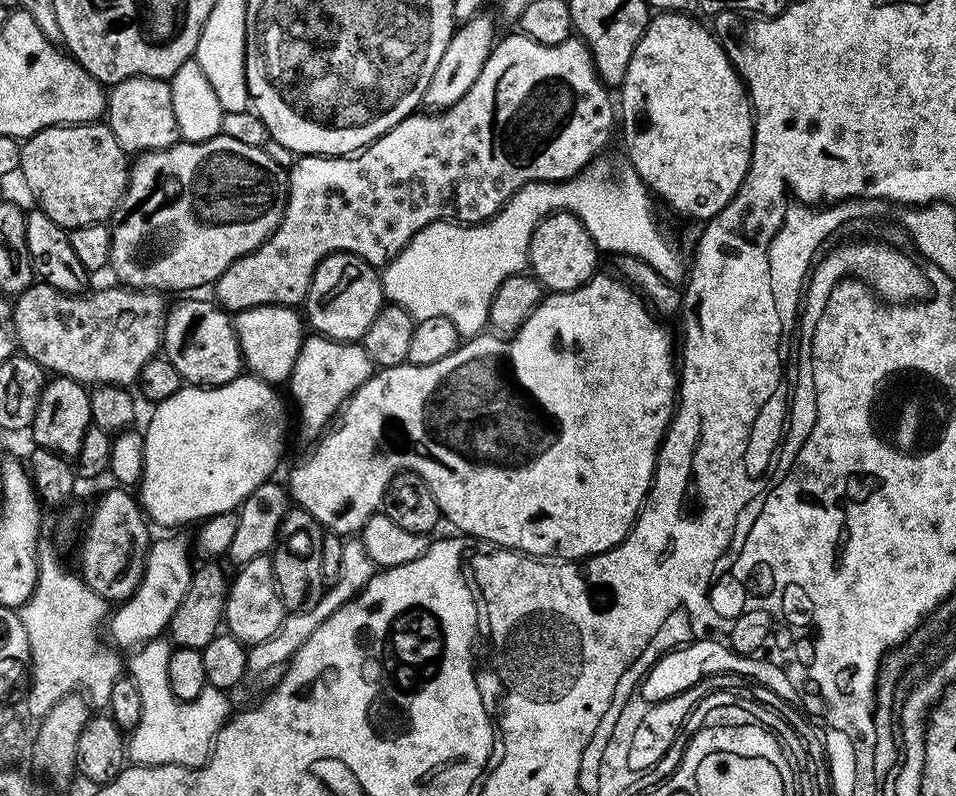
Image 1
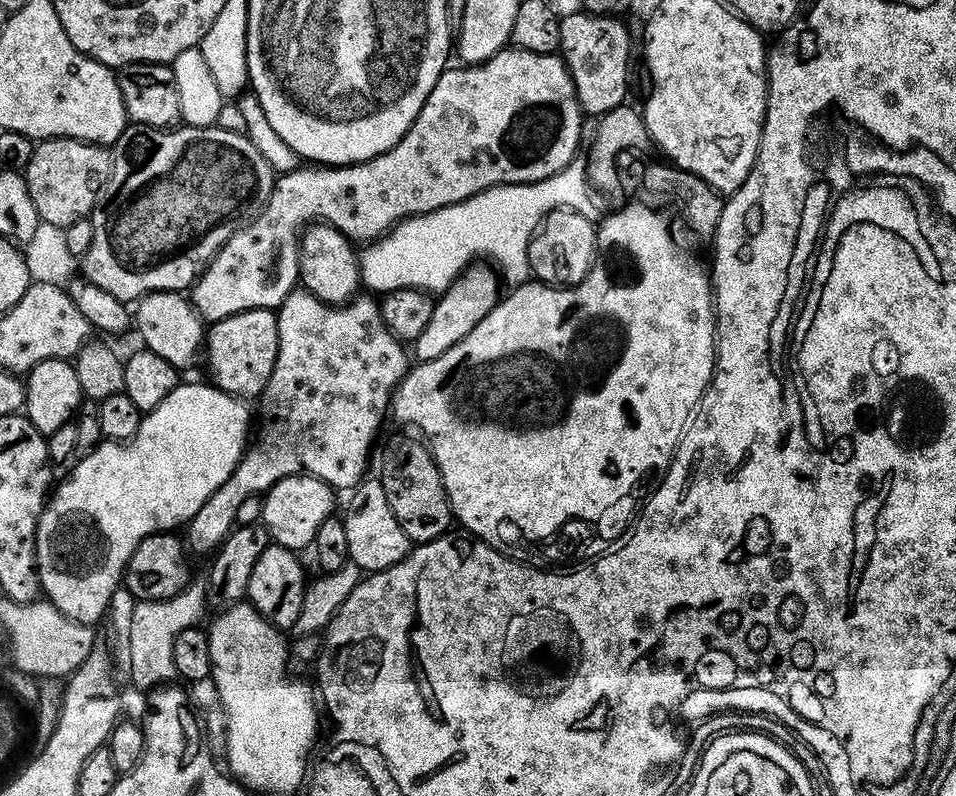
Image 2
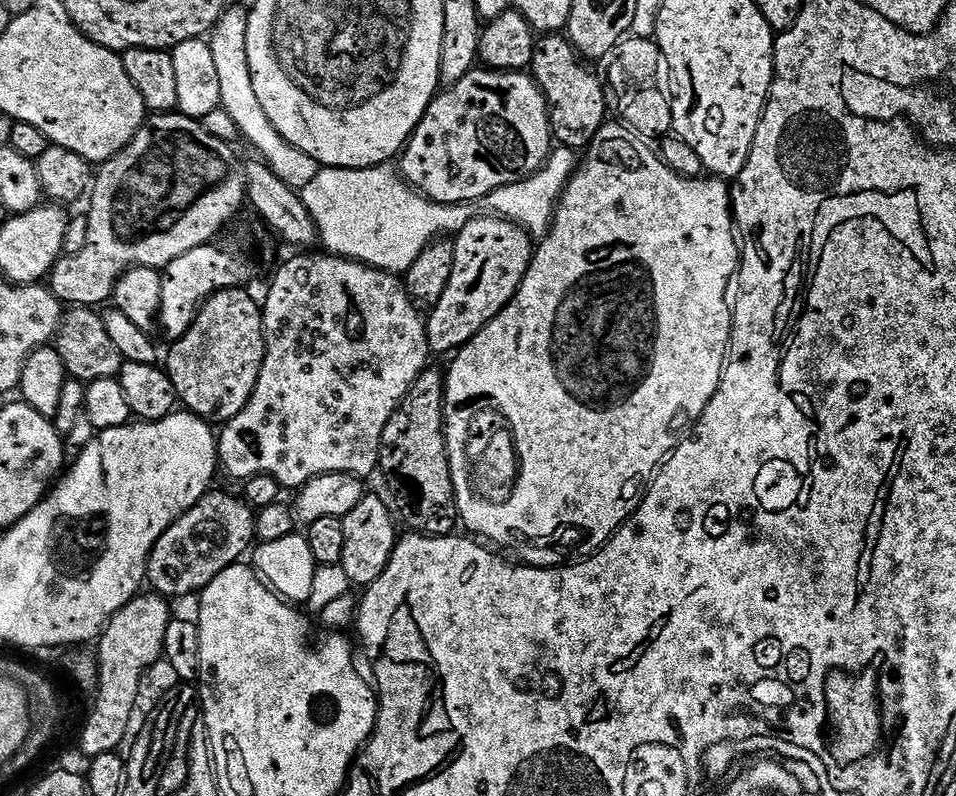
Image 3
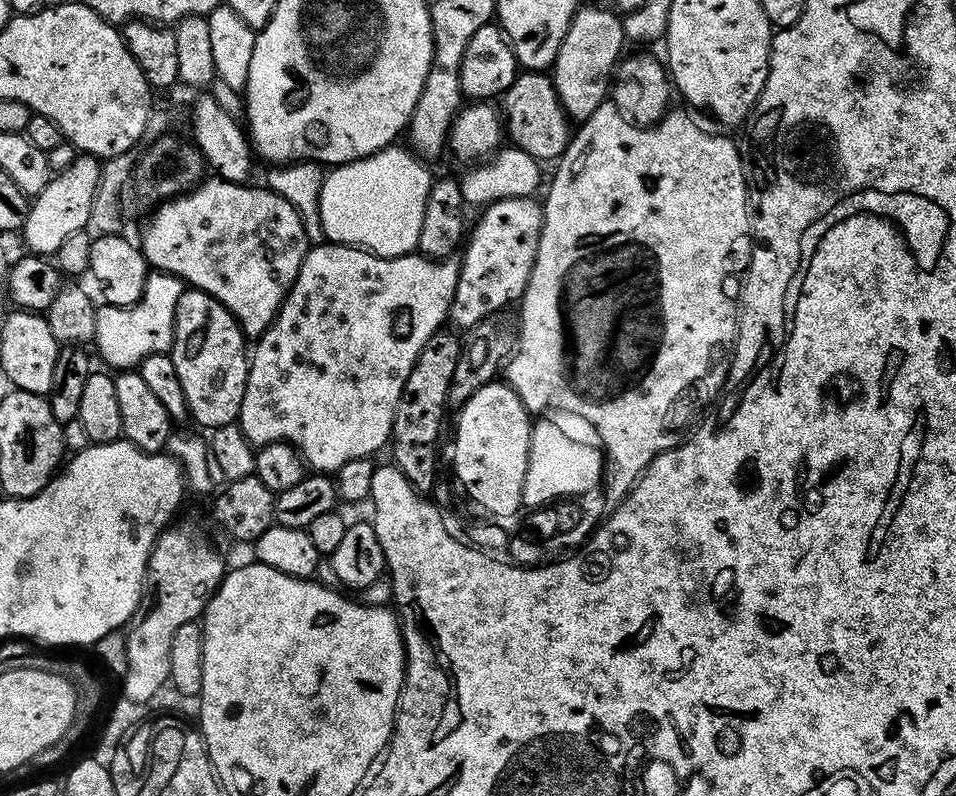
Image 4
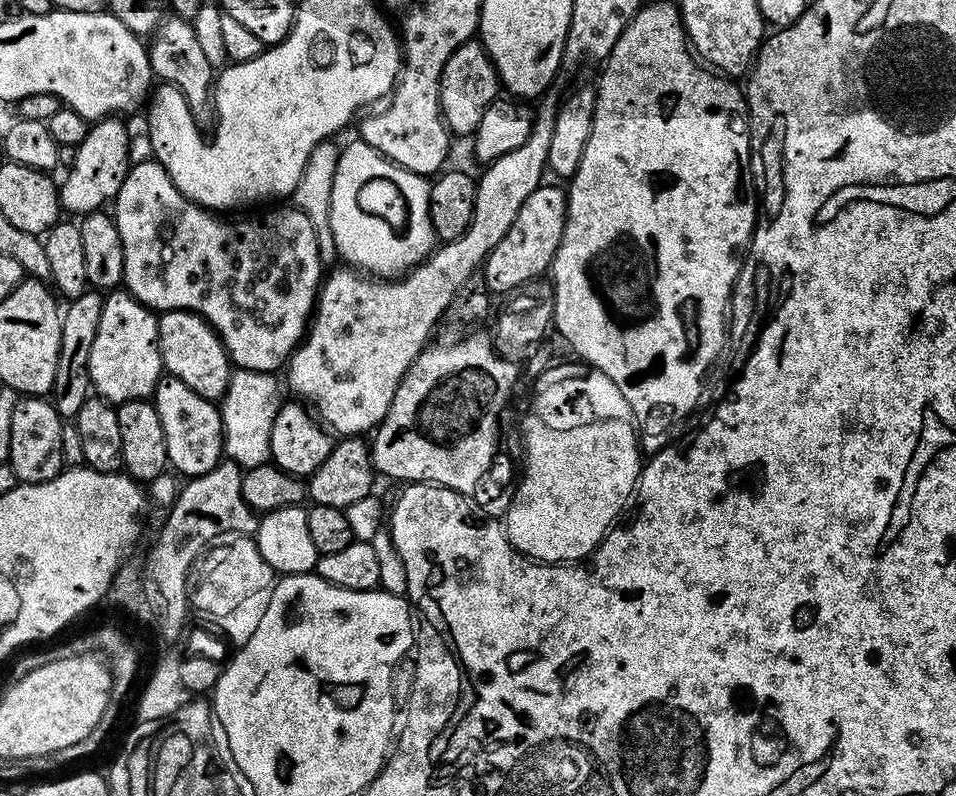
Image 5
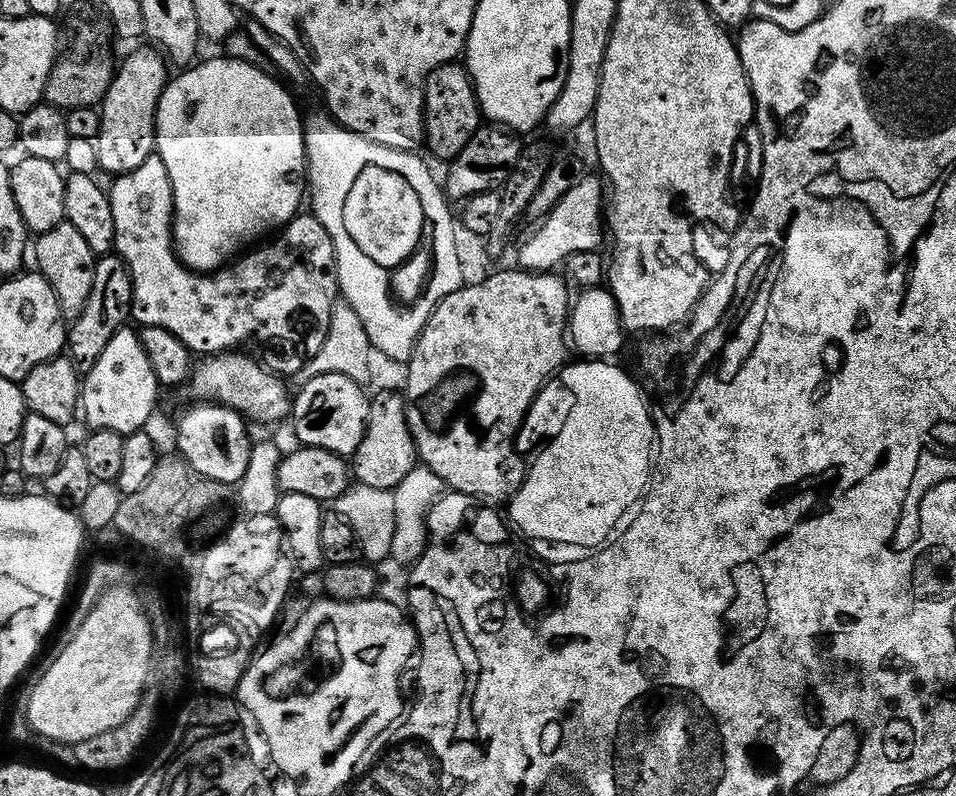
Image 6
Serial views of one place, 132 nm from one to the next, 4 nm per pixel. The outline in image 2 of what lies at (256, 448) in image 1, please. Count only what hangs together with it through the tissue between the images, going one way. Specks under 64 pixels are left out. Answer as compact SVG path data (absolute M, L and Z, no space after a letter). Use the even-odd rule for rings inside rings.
M181 382L177 384L174 390L170 390L170 394L166 394L166 398L162 398L162 402L158 402L158 406L153 412L147 413L141 419L138 434L134 434L132 440L123 442L104 440L93 452L86 453L73 466L72 473L61 484L59 481L55 485L54 491L49 495L44 506L44 513L40 515L38 530L36 531L36 571L40 573L40 586L49 604L53 604L59 612L66 614L72 620L78 621L79 624L89 626L95 625L95 620L103 612L105 615L109 611L112 596L116 593L117 588L121 587L124 567L130 562L136 547L146 537L153 536L155 532L176 530L179 524L180 527L187 525L188 521L194 518L194 514L198 514L198 510L202 510L206 498L210 498L210 494L214 494L218 490L218 486L222 486L222 482L226 482L230 478L230 474L234 474L240 457L243 456L245 447L250 440L248 408L244 404L247 403L243 399L234 397L229 392L224 392L211 383L187 384L187 382Z

